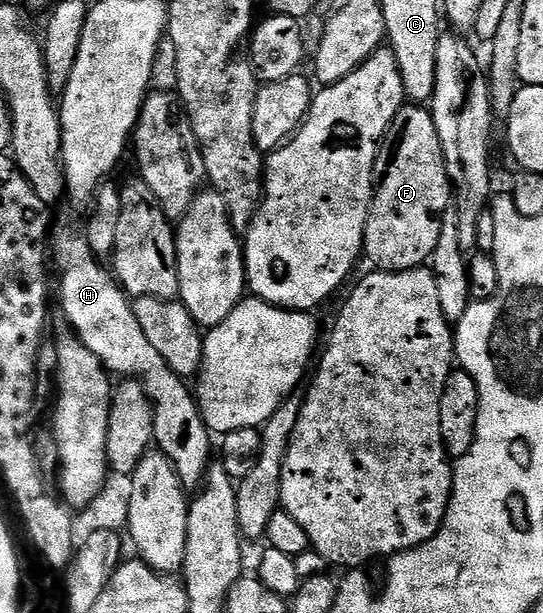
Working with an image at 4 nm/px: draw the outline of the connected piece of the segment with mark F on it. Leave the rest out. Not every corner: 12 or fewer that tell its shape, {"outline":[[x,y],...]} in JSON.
{"outline":[[427,106],[380,143],[363,254],[425,266],[454,203]]}

